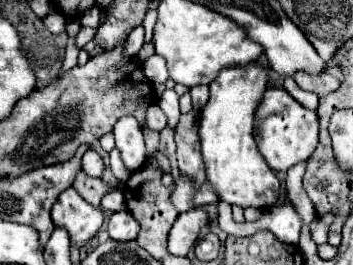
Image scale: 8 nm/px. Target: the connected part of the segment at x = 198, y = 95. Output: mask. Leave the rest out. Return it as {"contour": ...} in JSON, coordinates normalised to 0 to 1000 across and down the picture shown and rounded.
{"contour":[[[552,325],[552,332],[535,340],[535,355],[547,370],[547,415],[564,423],[581,400],[586,370],[592,370],[592,325]]]}

